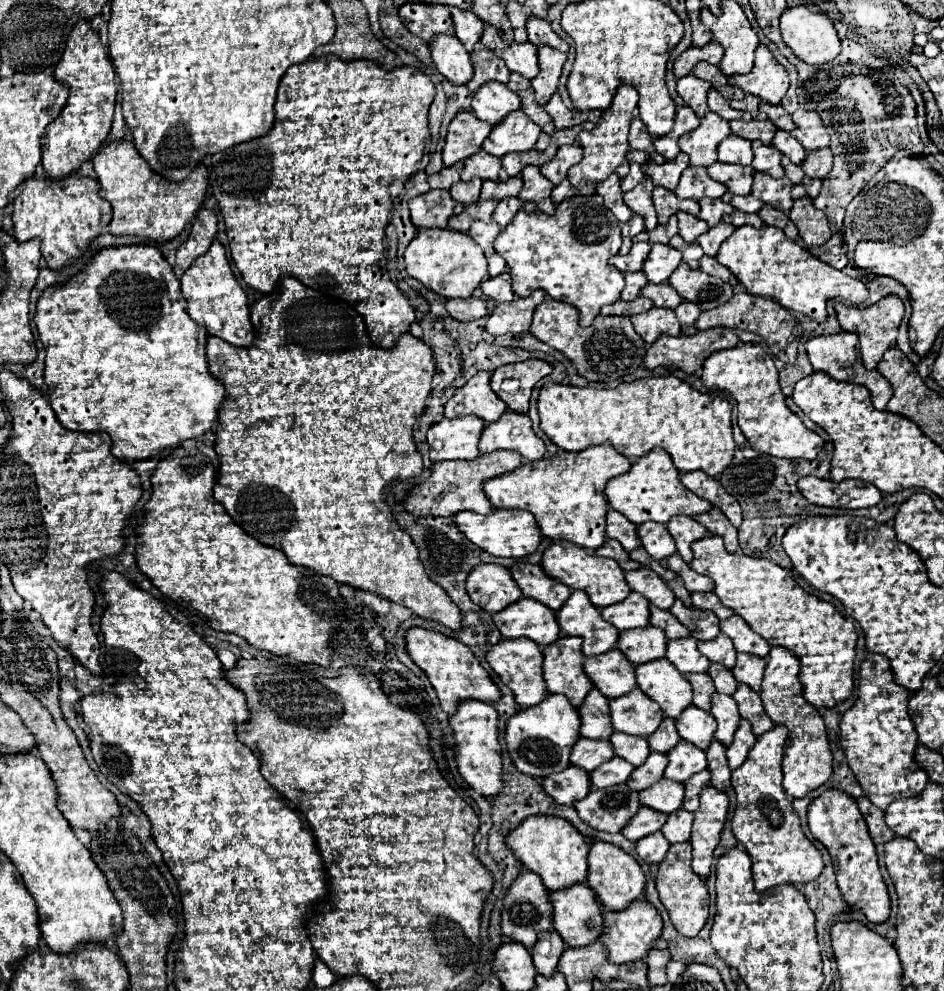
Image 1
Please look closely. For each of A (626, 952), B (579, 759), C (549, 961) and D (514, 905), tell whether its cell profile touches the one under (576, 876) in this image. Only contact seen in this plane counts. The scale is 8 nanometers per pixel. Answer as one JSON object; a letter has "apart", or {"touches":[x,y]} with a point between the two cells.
{"A":"apart","B":"apart","C":"apart","D":{"touches":[540,878]}}

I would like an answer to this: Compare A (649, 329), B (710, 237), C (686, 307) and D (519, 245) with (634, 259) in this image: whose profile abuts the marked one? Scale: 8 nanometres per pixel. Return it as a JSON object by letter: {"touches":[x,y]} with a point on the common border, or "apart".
{"A":"apart","B":"apart","C":"apart","D":{"touches":[617,268]}}

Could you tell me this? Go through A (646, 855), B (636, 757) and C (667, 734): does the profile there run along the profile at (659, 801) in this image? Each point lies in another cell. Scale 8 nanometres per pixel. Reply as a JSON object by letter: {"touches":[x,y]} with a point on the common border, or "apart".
{"A":"apart","B":"apart","C":"apart"}

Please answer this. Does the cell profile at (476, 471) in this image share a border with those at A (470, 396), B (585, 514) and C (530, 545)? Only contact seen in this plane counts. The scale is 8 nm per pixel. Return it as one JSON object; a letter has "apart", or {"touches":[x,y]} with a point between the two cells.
{"A":"apart","B":{"touches":[493,477]},"C":{"touches":[473,511]}}

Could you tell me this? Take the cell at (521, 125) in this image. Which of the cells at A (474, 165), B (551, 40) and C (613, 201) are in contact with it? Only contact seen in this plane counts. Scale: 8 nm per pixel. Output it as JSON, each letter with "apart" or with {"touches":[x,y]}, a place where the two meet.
{"A":{"touches":[490,153]},"B":"apart","C":"apart"}

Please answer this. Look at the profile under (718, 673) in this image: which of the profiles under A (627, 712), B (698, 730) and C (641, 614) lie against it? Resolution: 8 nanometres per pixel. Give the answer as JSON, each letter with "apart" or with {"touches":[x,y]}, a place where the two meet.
{"A":"apart","B":"apart","C":"apart"}

